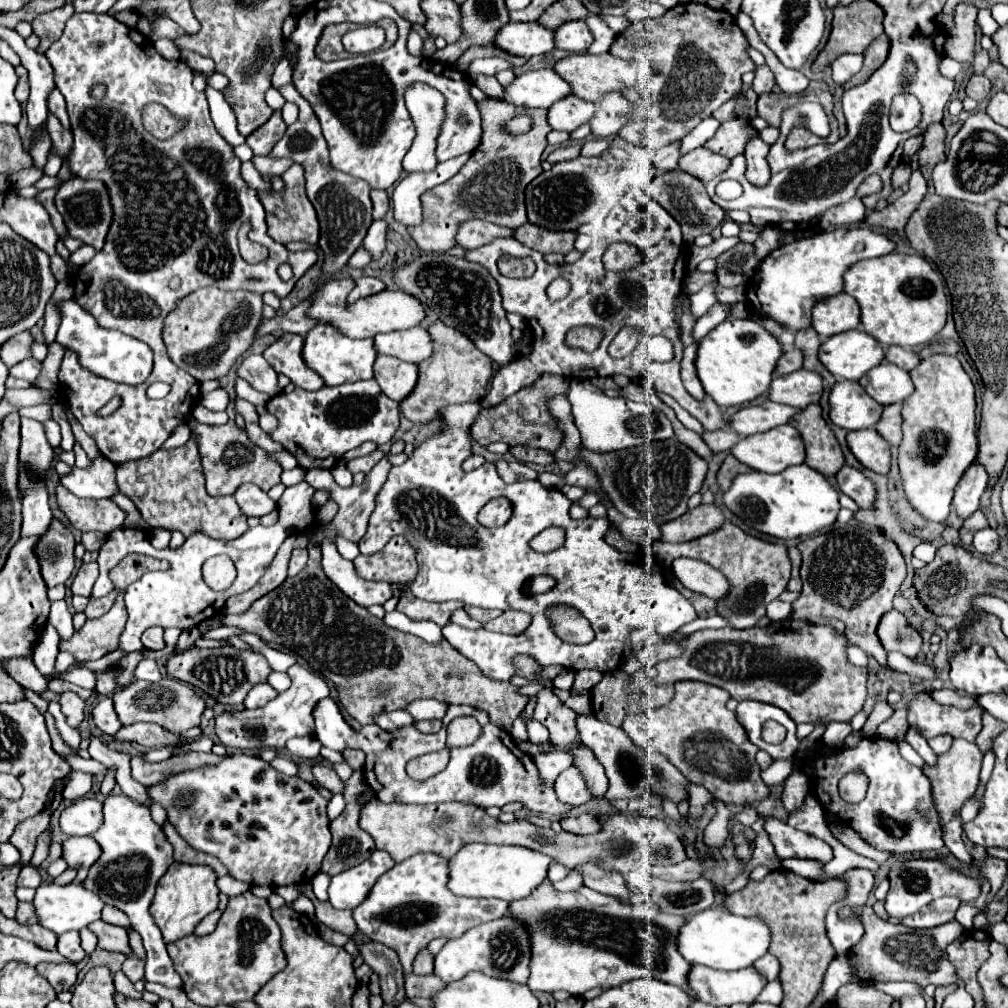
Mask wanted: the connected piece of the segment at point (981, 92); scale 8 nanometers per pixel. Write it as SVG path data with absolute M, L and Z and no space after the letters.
M973 74L969 84L967 84L967 96L977 100L977 102L985 102L991 96L991 82L989 82L989 78L985 78L983 74Z

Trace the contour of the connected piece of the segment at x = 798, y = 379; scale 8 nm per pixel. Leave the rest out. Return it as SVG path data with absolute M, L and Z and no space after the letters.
M797 370L787 376L777 376L769 388L769 400L805 408L813 402L819 402L823 392L823 378L811 370Z

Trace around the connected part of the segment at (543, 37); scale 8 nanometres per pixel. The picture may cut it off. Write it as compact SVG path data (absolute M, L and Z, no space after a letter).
M509 22L503 32L495 38L495 44L513 56L531 58L537 54L547 54L555 48L553 30L539 22Z

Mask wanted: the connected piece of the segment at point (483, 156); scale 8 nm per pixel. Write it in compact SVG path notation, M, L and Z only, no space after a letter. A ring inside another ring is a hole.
M485 100L483 106L479 106L483 118L483 140L461 172L435 190L423 194L423 224L409 228L409 234L419 250L447 252L455 246L459 224L467 220L479 218L507 228L519 228L527 222L525 186L543 172L541 154L547 146L545 138L551 130L547 124L547 110L525 110L519 106L499 104L501 102L497 100ZM519 114L527 114L533 120L533 126L529 132L513 136L505 130L505 124Z

